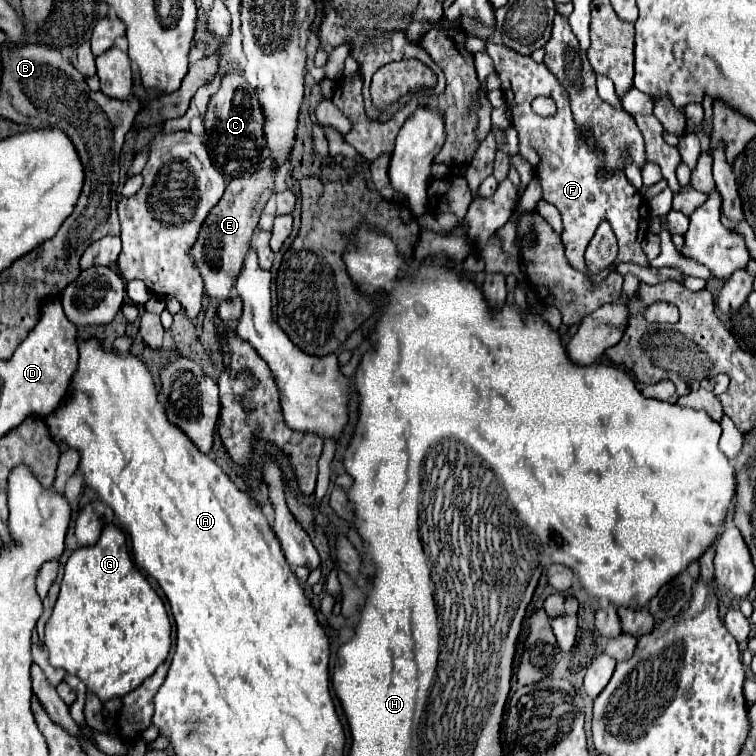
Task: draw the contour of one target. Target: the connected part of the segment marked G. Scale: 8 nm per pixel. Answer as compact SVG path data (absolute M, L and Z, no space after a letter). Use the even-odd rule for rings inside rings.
M90 502L78 512L74 534L78 544L86 548L74 550L66 562L58 600L50 620L46 622L46 640L44 640L50 664L62 666L68 674L78 676L86 684L88 692L98 696L102 702L126 696L144 678L154 674L154 670L166 660L172 644L172 638L170 638L172 624L168 620L166 606L158 596L158 592L148 584L148 580L134 566L126 546L126 536L112 522L114 522L114 514L102 502Z

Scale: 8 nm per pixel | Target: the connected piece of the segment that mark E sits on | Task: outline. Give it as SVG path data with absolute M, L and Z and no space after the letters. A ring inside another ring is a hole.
M266 168L262 172L254 172L246 178L232 178L224 190L220 202L210 210L202 230L198 232L198 242L190 248L190 258L194 258L194 266L202 274L206 294L214 298L228 298L234 286L236 276L242 270L242 262L250 248L250 238L254 228L258 226L258 216L274 192L274 170Z

